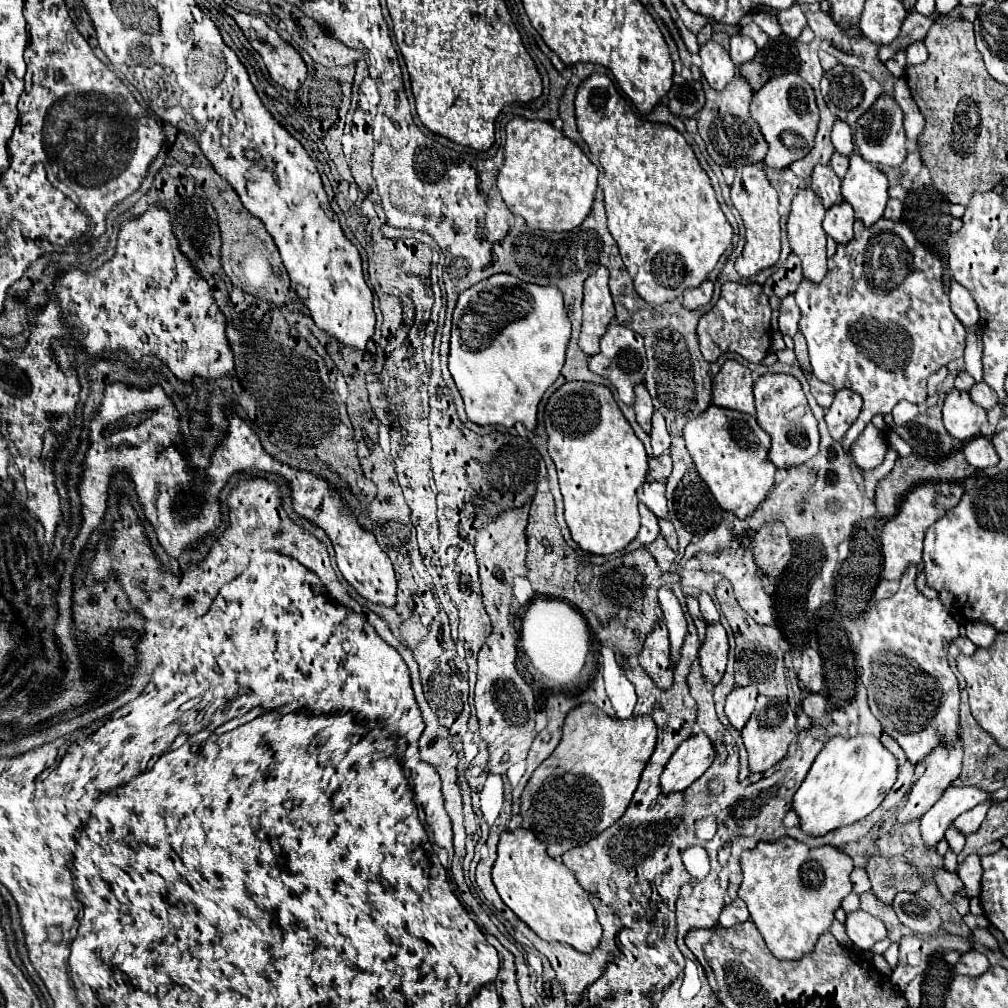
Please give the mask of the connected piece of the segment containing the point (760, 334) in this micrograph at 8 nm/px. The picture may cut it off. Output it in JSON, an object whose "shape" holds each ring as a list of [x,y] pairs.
{"shape":[[[725,283],[721,289],[721,297],[715,307],[711,307],[697,325],[697,337],[701,345],[701,353],[705,361],[717,361],[719,353],[739,353],[749,363],[761,363],[771,345],[769,333],[771,307],[769,297],[763,293],[761,285],[737,285]]]}

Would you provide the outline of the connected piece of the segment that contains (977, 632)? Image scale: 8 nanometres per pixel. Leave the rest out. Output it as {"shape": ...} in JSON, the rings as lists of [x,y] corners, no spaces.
{"shape":[[[969,621],[965,625],[967,629],[967,637],[977,645],[977,647],[991,647],[997,631],[989,625],[989,623],[983,623],[983,621]]]}

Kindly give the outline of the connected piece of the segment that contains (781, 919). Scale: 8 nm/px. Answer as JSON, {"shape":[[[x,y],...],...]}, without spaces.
{"shape":[[[789,837],[775,843],[761,841],[741,855],[741,867],[743,883],[739,897],[745,901],[753,923],[777,959],[801,959],[811,953],[817,939],[829,931],[835,919],[833,911],[851,893],[849,875],[853,861],[831,845],[807,849]]]}

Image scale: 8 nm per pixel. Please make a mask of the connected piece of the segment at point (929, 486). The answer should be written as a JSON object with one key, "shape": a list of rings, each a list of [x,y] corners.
{"shape":[[[923,483],[915,487],[903,503],[895,517],[891,517],[881,531],[881,553],[883,553],[883,577],[889,581],[899,581],[909,565],[919,565],[923,561],[923,535],[931,523],[941,519],[947,509],[955,507],[963,495],[959,483]]]}

